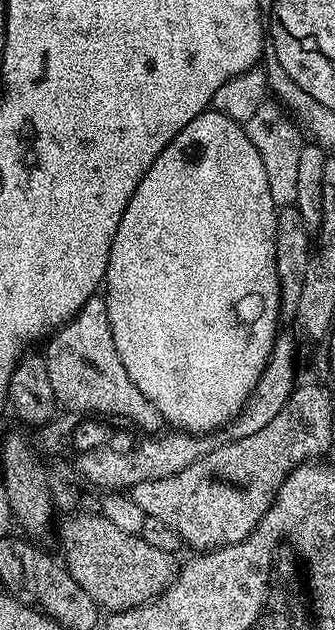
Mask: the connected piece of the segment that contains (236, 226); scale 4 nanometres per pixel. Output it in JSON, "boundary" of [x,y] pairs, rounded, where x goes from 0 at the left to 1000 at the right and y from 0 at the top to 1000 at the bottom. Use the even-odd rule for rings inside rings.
{"boundary":[[[621,171],[585,184],[582,192],[552,197],[534,216],[487,237],[469,254],[457,254],[421,292],[409,292],[361,343],[361,356],[349,356],[313,443],[313,478],[325,495],[325,521],[337,527],[337,546],[349,546],[349,565],[361,565],[373,578],[373,590],[385,590],[385,603],[397,603],[397,610],[421,616],[433,635],[445,635],[445,641],[457,641],[457,648],[487,657],[490,671],[507,673],[525,683],[615,692],[627,683],[654,683],[663,676],[669,681],[713,659],[779,590],[797,583],[827,535],[821,516],[836,516],[839,511],[833,440],[821,430],[824,351],[827,329],[803,305],[803,279],[791,279],[791,260],[779,260],[779,246],[767,243],[767,235],[755,235],[734,205],[716,195],[684,190],[684,184],[639,171]]]}

